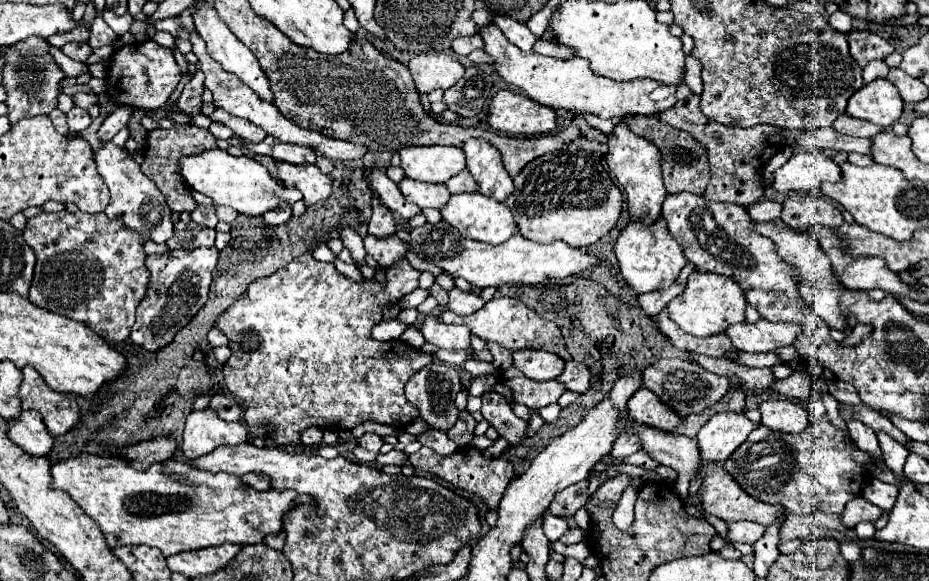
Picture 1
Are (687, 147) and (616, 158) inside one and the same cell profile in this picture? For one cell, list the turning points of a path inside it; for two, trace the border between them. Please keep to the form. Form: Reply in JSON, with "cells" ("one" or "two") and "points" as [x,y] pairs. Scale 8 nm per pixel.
{"cells":"two","points":[[620,120],[624,121],[633,134],[651,141],[659,149],[661,153],[662,177],[668,194]]}

